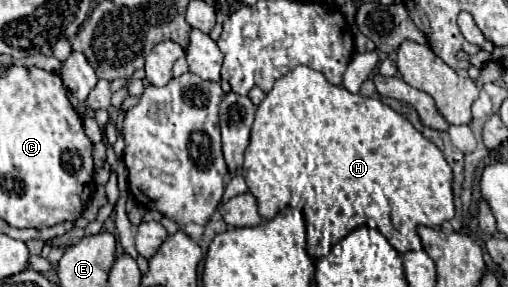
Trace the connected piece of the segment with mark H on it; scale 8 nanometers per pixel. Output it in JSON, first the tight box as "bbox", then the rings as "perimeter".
{"bbox":[242,67,454,259],"perimeter":[[[296,67],[294,71],[290,71],[288,75],[284,75],[282,79],[278,79],[272,87],[272,91],[266,95],[266,99],[258,105],[256,109],[256,119],[252,125],[252,133],[250,133],[250,143],[244,151],[244,165],[242,165],[242,175],[246,179],[248,191],[256,197],[258,201],[258,213],[264,219],[272,219],[276,217],[276,213],[284,207],[293,207],[302,209],[304,213],[304,221],[306,221],[306,233],[308,233],[308,255],[314,259],[320,259],[324,255],[330,253],[332,245],[336,245],[340,239],[344,239],[350,231],[366,225],[372,229],[378,229],[388,243],[400,251],[418,251],[422,249],[422,243],[418,239],[416,227],[418,225],[426,225],[426,227],[440,227],[444,221],[454,217],[454,201],[452,201],[452,169],[446,163],[444,155],[440,153],[440,149],[428,141],[426,137],[422,137],[420,131],[416,131],[412,127],[410,121],[406,121],[402,115],[398,115],[396,111],[392,111],[388,105],[384,105],[380,99],[374,97],[362,97],[362,95],[354,95],[348,89],[344,89],[342,85],[332,85],[326,81],[326,77],[310,67]]]}

